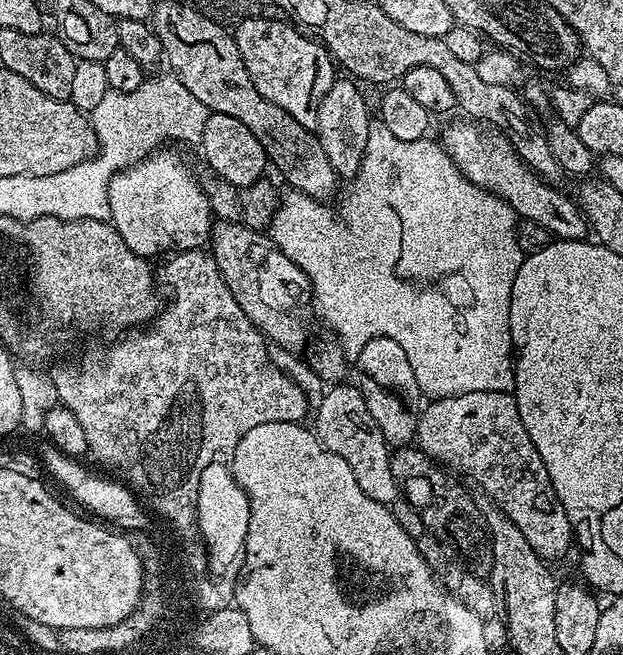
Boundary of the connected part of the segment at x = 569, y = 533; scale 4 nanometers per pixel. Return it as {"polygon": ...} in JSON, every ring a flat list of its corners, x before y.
{"polygon":[[475,392,474,394,458,394,457,396,442,396,431,401,432,404,423,409,420,414,420,421,416,427,415,443,423,450,425,457,435,460,437,465,443,466,445,469,457,468,460,472,465,472,486,495,489,496,491,503,500,511,510,518,510,522,514,522,514,526,518,526,518,530,522,530,522,534,526,538,526,542,530,542,530,546,534,550,534,554,538,554,545,562,553,562,559,556,564,556,568,552,568,547,573,547,574,533,572,524,568,520,566,510,562,510,562,502,558,502,558,494,554,490,554,486,550,482,550,474,546,470,546,466,542,462,542,458,538,458,538,450,534,450,534,442,530,442,530,434,526,434,526,426,522,426,522,418,518,414,518,406,516,405,515,395,506,392]]}

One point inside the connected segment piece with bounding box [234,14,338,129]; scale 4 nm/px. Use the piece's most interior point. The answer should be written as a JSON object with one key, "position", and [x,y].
{"position":[294,71]}

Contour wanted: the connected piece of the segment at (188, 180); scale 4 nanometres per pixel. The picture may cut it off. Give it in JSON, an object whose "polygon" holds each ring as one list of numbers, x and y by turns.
{"polygon":[[156,150,140,159,137,164,113,176,108,184,108,201,110,202,110,223,122,234,122,242,130,246,138,255,153,258,159,252,175,254,188,252,192,248,203,249,212,235,214,217,208,196,204,192,203,183,184,165,183,160,165,150]]}

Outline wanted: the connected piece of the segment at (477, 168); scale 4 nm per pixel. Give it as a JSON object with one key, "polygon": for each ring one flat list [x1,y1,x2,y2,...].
{"polygon":[[480,122,452,124,444,132,442,143,449,158,456,163,462,175,480,188,486,188,495,196,501,196,520,220,539,222,546,226,549,237,557,240,582,240,589,235,588,220,575,199,559,192,549,181,540,179,525,164,516,147,497,128]]}

